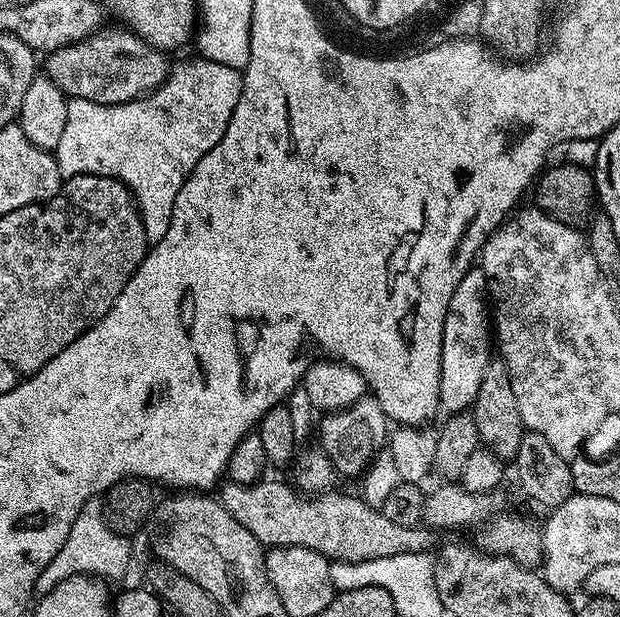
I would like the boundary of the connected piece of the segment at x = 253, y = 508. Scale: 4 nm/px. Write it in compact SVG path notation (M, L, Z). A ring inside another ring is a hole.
M232 481L220 484L221 504L261 542L262 547L306 547L315 549L330 561L361 562L395 554L432 552L434 532L428 526L404 527L387 521L380 510L369 507L353 495L339 495L330 489L310 497L285 483L262 481L241 485Z

